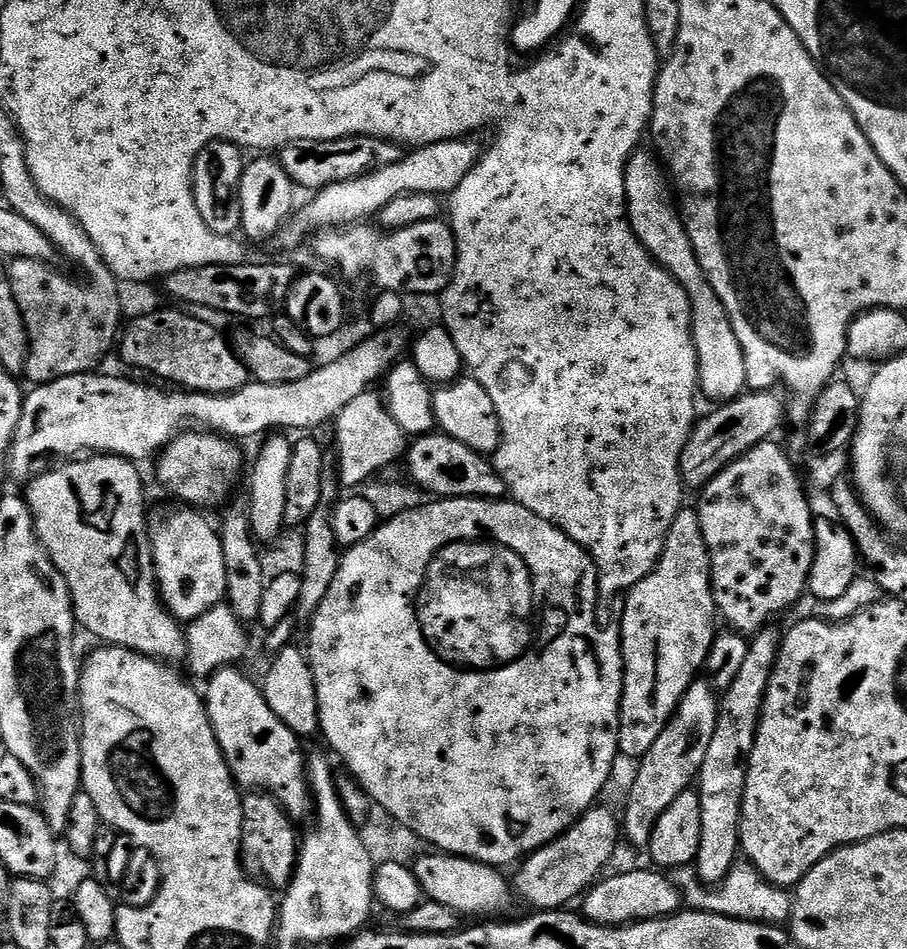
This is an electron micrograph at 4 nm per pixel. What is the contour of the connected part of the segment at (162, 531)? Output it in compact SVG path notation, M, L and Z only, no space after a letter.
M192 506L156 508L147 513L146 527L152 545L154 575L164 607L181 622L206 614L227 597L224 555L220 533L203 511Z

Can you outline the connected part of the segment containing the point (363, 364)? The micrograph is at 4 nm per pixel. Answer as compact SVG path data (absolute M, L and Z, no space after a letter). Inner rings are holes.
M400 326L381 328L342 358L326 366L313 367L312 372L306 374L306 378L298 378L298 382L250 382L229 396L187 390L163 392L120 376L100 376L99 371L38 384L31 389L32 393L24 396L22 414L8 448L6 472L16 480L27 482L40 475L40 456L68 458L73 454L107 454L141 462L147 456L155 457L161 445L177 430L193 426L236 442L288 430L284 428L297 428L304 434L307 428L331 425L358 394L369 391L379 380L381 383L409 348L410 336Z

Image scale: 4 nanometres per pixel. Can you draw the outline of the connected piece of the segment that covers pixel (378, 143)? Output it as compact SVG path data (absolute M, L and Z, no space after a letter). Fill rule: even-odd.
M347 136L329 140L299 140L279 149L278 159L282 170L286 170L297 189L319 190L331 184L367 176L382 166L398 162L401 155L401 145L395 140L383 140L377 136Z

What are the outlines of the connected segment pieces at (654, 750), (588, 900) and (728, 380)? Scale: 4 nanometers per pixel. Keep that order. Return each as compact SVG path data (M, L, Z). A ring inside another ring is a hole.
M698 678L686 690L686 694L680 699L680 705L676 707L676 715L671 716L667 726L658 734L658 742L650 746L645 756L639 757L640 769L636 772L636 781L628 788L628 801L624 804L624 816L622 812L622 836L629 840L634 847L640 850L647 849L650 842L650 834L654 832L654 826L658 818L678 798L678 794L689 791L697 783L702 762L706 759L706 749L710 746L710 738L714 738L714 726L718 722L718 692L707 679Z
M651 871L620 872L617 876L605 875L599 882L593 883L582 896L584 919L590 924L627 926L639 924L642 920L660 920L663 916L675 916L682 908L679 889L663 871Z
M644 151L633 152L624 171L628 220L646 251L679 282L682 290L686 290L686 298L690 298L692 307L692 337L698 358L699 391L703 399L705 396L708 400L716 400L712 402L717 405L726 404L745 395L748 388L746 358L742 354L738 334L734 334L730 314L726 306L722 306L722 298L714 294L714 286L710 286L698 262L698 254L694 254L694 246L684 229L684 220L680 216L666 169L651 151Z

